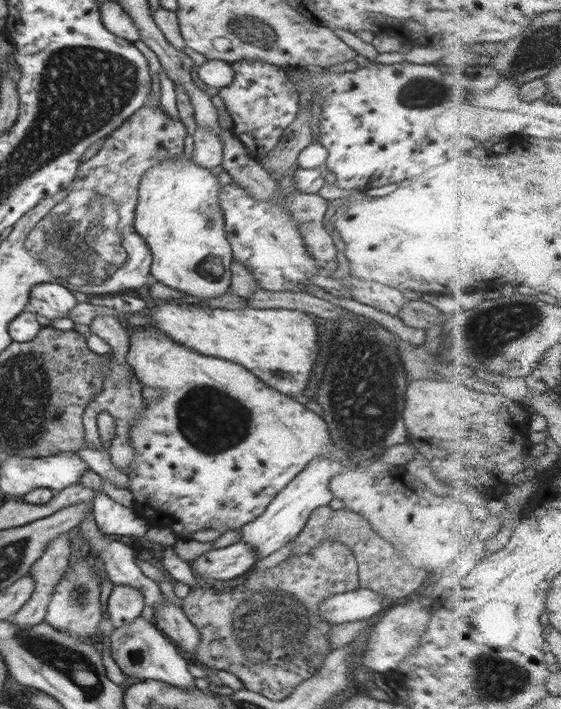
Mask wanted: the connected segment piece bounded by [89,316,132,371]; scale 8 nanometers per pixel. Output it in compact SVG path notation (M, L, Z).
M98 316L89 324L91 332L97 334L111 346L111 352L120 366L132 368L125 362L129 349L129 333L126 323L119 321L114 316Z

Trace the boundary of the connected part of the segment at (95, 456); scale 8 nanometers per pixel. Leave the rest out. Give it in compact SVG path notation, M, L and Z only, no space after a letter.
M105 442L104 449L80 449L77 451L78 456L90 469L99 474L103 480L108 480L118 488L129 488L129 476L117 469L112 462L110 462L110 455L108 454L108 446L110 442Z

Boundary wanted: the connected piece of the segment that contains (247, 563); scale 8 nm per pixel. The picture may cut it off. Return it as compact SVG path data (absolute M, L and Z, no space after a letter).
M240 541L203 553L192 561L192 570L209 579L229 581L247 573L256 562L256 549L251 544Z

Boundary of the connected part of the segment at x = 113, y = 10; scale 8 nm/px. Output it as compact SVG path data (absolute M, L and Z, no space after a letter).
M100 1L99 2L99 13L101 14L101 18L104 20L103 25L116 36L120 38L125 38L126 40L130 40L135 42L140 40L140 31L136 28L136 25L133 23L133 18L126 12L118 2L116 1Z

